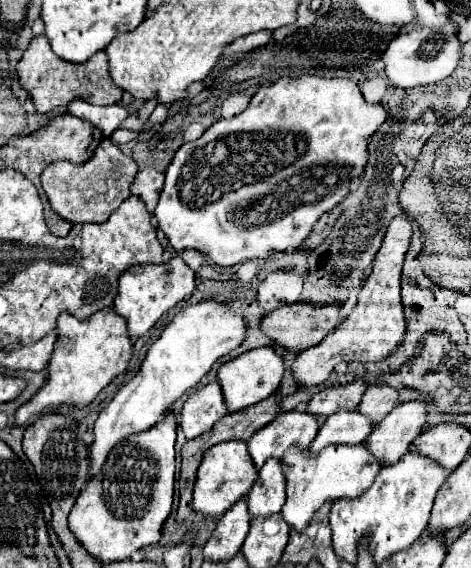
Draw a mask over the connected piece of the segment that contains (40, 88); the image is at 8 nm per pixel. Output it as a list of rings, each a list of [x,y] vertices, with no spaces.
[[[44,35],[34,37],[30,41],[28,49],[24,51],[22,59],[16,65],[16,71],[18,71],[20,87],[30,93],[38,113],[50,113],[56,107],[66,107],[68,103],[72,103],[76,99],[88,101],[92,105],[114,105],[114,103],[120,101],[120,97],[124,93],[120,87],[114,85],[114,81],[108,73],[108,57],[106,57],[104,51],[96,53],[86,63],[74,65],[74,63],[68,63],[68,61],[60,59],[52,51],[52,47],[50,47],[50,43]]]

